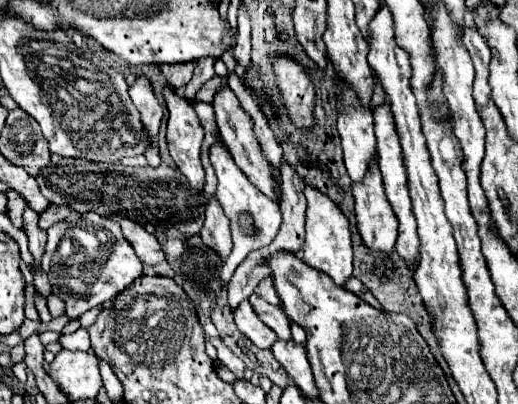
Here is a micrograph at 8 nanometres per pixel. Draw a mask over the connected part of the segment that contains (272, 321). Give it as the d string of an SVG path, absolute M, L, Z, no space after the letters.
M255 293L249 297L249 301L251 301L257 317L259 317L267 327L271 327L271 329L277 333L279 339L291 339L289 319L287 319L287 315L285 315L285 311L283 311L281 307L275 307L275 305L267 303L265 299L261 299L261 297L255 295Z

